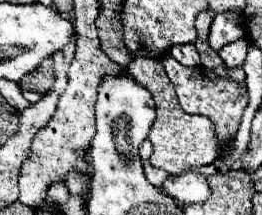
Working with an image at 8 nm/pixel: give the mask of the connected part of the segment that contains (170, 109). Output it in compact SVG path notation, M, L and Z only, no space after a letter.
M136 57L130 65L128 65L128 73L140 81L154 97L156 103L156 121L152 123L150 135L148 139L154 145L154 153L150 157L150 163L158 169L168 171L170 175L180 175L186 169L198 169L202 165L208 165L212 161L216 161L222 155L222 145L218 141L216 129L212 127L210 119L204 115L188 115L186 111L182 111L176 93L174 93L174 85L170 83L162 63L158 59L148 59L148 57Z

